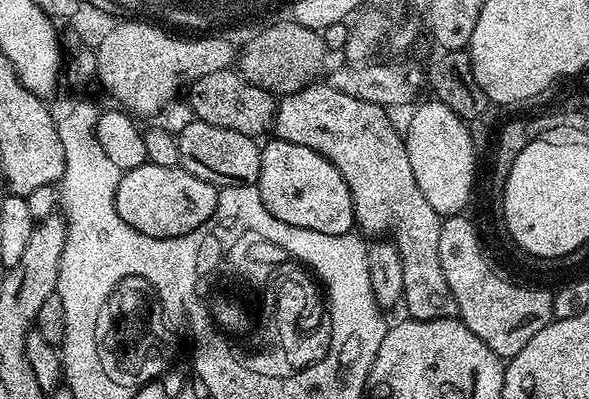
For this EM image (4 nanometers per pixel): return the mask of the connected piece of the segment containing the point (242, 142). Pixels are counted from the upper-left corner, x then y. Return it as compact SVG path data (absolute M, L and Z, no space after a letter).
M188 119L183 129L178 129L179 149L181 150L180 165L189 173L205 182L219 188L232 188L242 184L258 185L259 171L261 170L261 144L256 137L237 134L237 130L225 130L221 126L209 126L209 122Z

